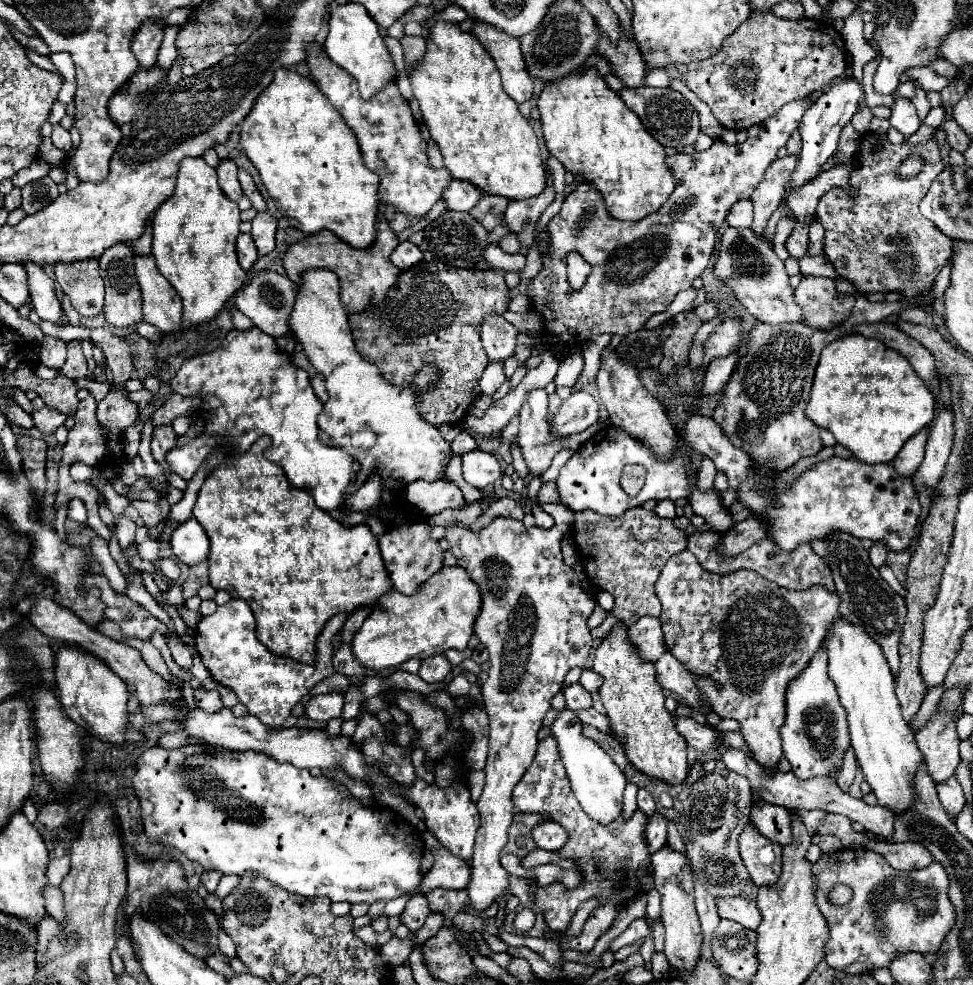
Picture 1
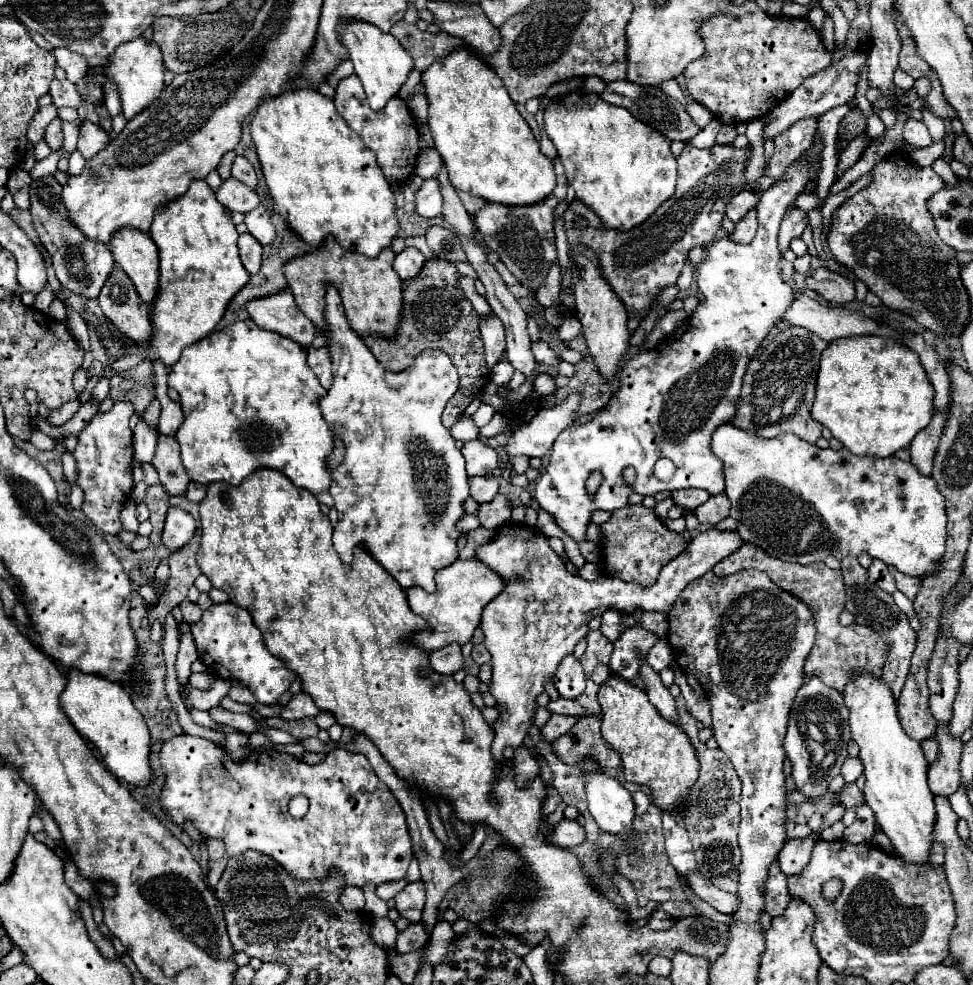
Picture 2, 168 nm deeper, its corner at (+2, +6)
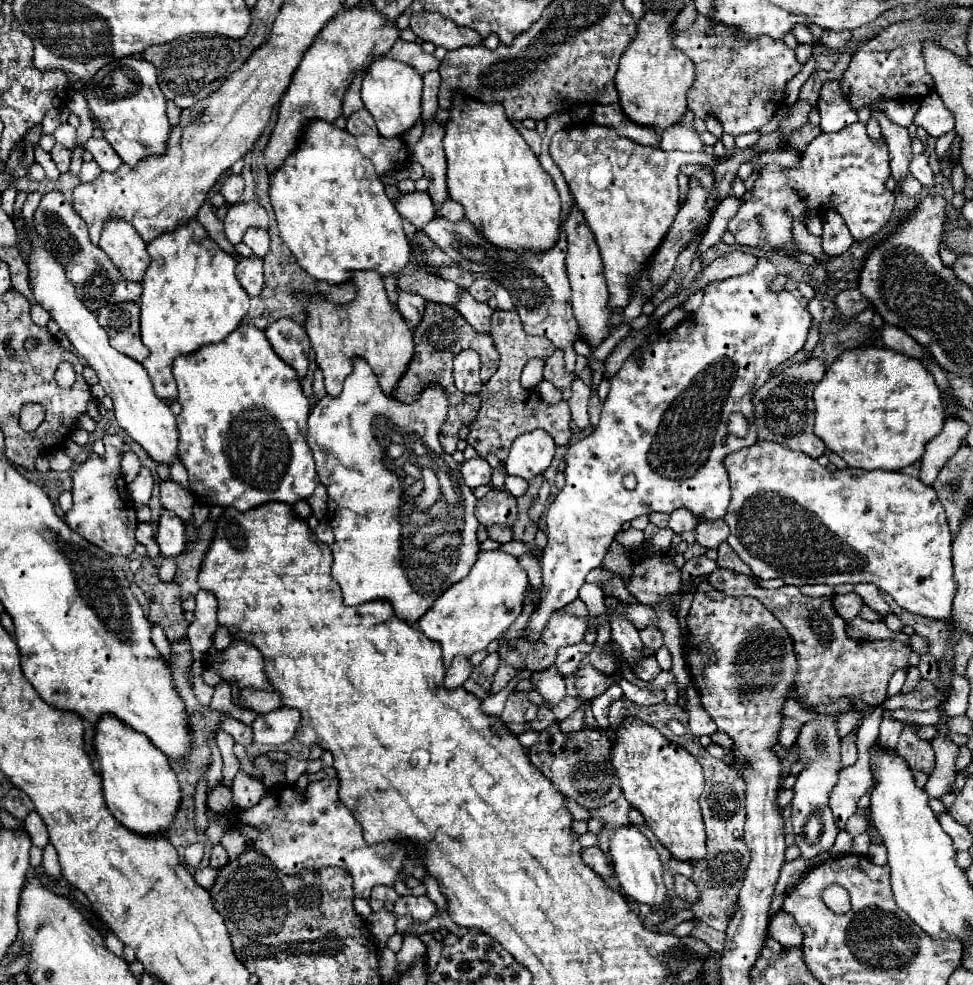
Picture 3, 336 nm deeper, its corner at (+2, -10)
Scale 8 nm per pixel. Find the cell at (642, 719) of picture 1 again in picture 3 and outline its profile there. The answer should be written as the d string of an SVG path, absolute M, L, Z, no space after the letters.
M627 716L627 720L623 720L617 728L613 728L613 732L615 732L615 740L611 746L611 764L617 770L617 776L621 780L621 790L625 800L645 816L647 826L653 830L659 842L673 854L673 858L691 860L691 862L703 858L705 828L703 828L703 818L699 808L699 796L703 792L705 780L697 758L677 742L667 740L657 728L645 724L643 720L637 720L635 716Z

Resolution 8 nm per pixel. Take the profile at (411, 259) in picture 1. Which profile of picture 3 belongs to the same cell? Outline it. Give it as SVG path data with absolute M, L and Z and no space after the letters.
M397 290L399 294L399 300L397 300L397 306L399 306L399 312L403 314L405 320L409 320L413 326L419 324L421 316L423 316L423 310L425 310L425 298L417 296L415 292L407 292L407 290Z

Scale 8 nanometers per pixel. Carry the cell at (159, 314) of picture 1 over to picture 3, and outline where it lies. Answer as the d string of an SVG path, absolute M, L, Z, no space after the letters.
M123 220L105 224L99 248L113 260L125 280L137 284L143 282L145 268L149 268L149 252L147 244L137 236L137 230L131 224Z

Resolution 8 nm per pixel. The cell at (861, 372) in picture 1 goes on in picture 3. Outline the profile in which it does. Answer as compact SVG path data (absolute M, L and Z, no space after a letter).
M855 348L855 350L845 350L843 354L837 356L837 360L827 368L823 380L815 386L813 392L813 400L815 400L815 434L825 442L827 450L839 454L849 466L853 468L863 468L863 470L901 470L913 462L917 462L923 456L923 446L941 432L943 428L943 420L945 420L945 412L943 412L943 402L941 402L941 392L933 380L933 376L929 374L929 370L919 362L913 360L905 354L893 352L889 348Z

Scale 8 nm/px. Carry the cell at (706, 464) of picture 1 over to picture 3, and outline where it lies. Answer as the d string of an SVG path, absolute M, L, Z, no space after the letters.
M677 510L677 512L671 512L671 518L669 518L669 528L677 534L685 532L685 530L695 530L695 526L699 524L697 516L693 516L691 512L685 512L683 510Z

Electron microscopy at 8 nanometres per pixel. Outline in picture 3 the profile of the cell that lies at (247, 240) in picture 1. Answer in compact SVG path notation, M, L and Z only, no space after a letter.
M257 256L239 258L237 262L237 280L247 290L249 296L257 296L263 288L263 260Z

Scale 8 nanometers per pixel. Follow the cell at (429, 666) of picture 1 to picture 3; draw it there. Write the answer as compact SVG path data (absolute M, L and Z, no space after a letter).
M455 656L451 666L445 672L445 688L449 688L449 690L459 688L469 678L471 670L473 668L471 668L471 664L469 664L469 660L465 656Z

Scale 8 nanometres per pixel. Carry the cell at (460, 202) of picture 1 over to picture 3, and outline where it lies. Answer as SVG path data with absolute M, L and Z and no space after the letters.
M427 192L401 194L401 198L397 200L397 212L407 218L417 230L421 230L429 220L435 218L435 206L429 200Z

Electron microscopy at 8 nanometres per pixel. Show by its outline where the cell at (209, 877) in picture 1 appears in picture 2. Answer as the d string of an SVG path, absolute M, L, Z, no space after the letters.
M209 840L207 842L207 852L209 852L209 860L221 860L221 856L225 854L225 844L221 840Z

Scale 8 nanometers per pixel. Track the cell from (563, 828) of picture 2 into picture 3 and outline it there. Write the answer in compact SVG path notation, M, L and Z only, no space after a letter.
M597 846L583 848L583 850L581 850L581 858L583 858L583 862L585 862L589 868L593 868L593 870L595 870L599 876L603 876L605 880L609 880L609 878L613 876L613 872L611 872L611 868L609 868L609 862L607 862L607 858L605 858L605 854L603 854L601 848L597 848Z

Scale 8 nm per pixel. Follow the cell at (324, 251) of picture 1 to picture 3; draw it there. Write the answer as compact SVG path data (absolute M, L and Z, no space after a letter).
M351 272L351 280L355 286L355 298L349 304L333 304L331 300L325 300L323 294L295 292L291 296L307 312L305 330L317 354L317 364L323 370L327 394L339 396L337 392L341 392L345 376L353 370L351 358L361 356L373 368L381 390L391 396L413 356L413 330L407 320L403 320L397 304L391 304L383 278L377 272Z

